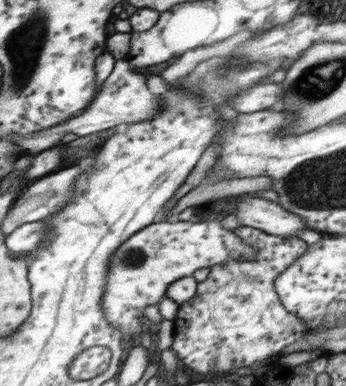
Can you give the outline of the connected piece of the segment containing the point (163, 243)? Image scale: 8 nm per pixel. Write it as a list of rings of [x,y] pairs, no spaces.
[[[159,220],[157,224],[144,228],[128,239],[112,257],[104,295],[104,310],[108,312],[108,320],[124,334],[140,334],[151,327],[144,310],[167,298],[172,283],[195,275],[204,267],[214,268],[230,259],[256,259],[258,250],[252,248],[254,246],[246,244],[238,233],[226,230],[220,221]]]

